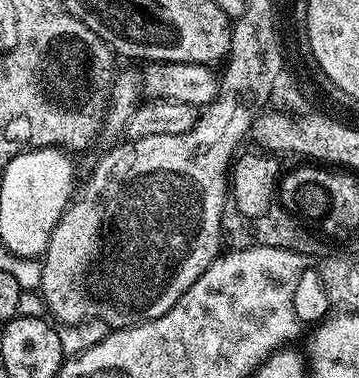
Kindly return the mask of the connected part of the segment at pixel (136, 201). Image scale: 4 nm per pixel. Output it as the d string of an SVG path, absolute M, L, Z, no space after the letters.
M212 121L204 124L196 123L196 130L186 131L182 135L146 135L137 141L125 140L125 145L116 145L96 165L92 178L75 194L74 200L65 208L58 219L54 231L48 237L48 247L42 254L41 285L39 296L44 296L44 305L57 317L61 326L80 325L83 321L101 321L109 330L129 329L132 325L140 325L143 321L158 319L182 299L182 295L195 281L209 269L212 262L222 253L221 217L225 204L225 196L229 192L226 178L234 161L234 154L245 139L240 136L240 129L228 129L228 133L220 133L220 129L212 129Z

